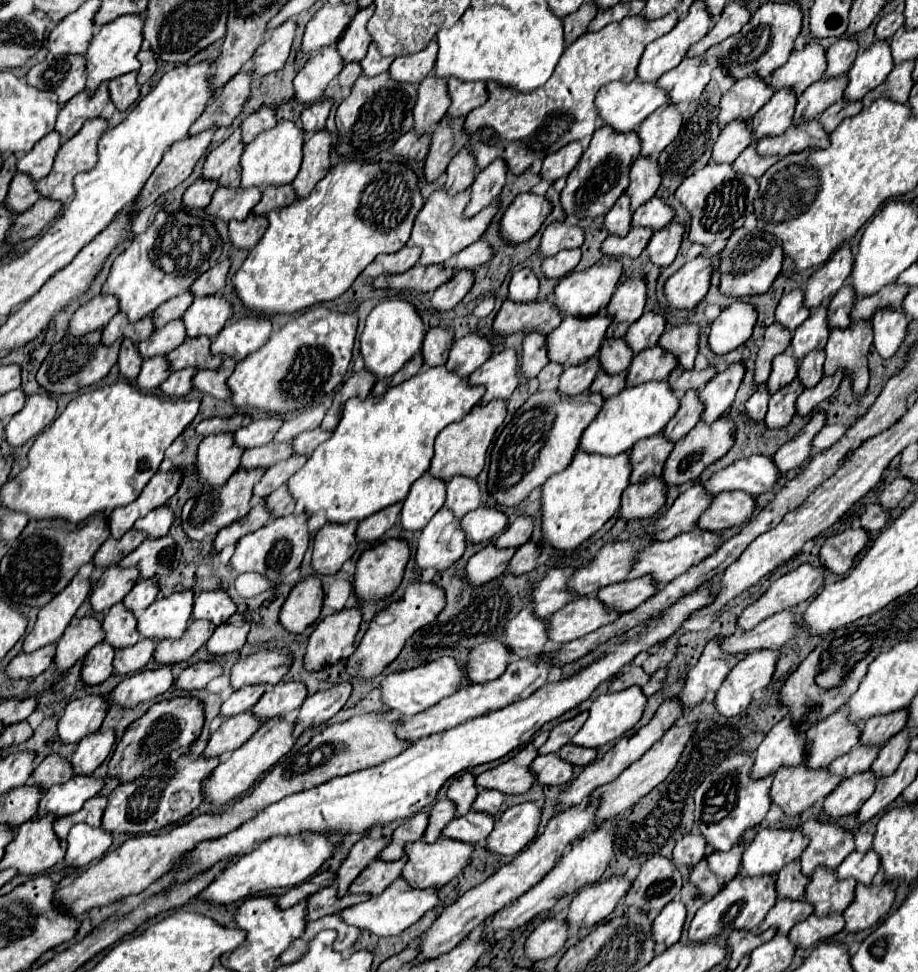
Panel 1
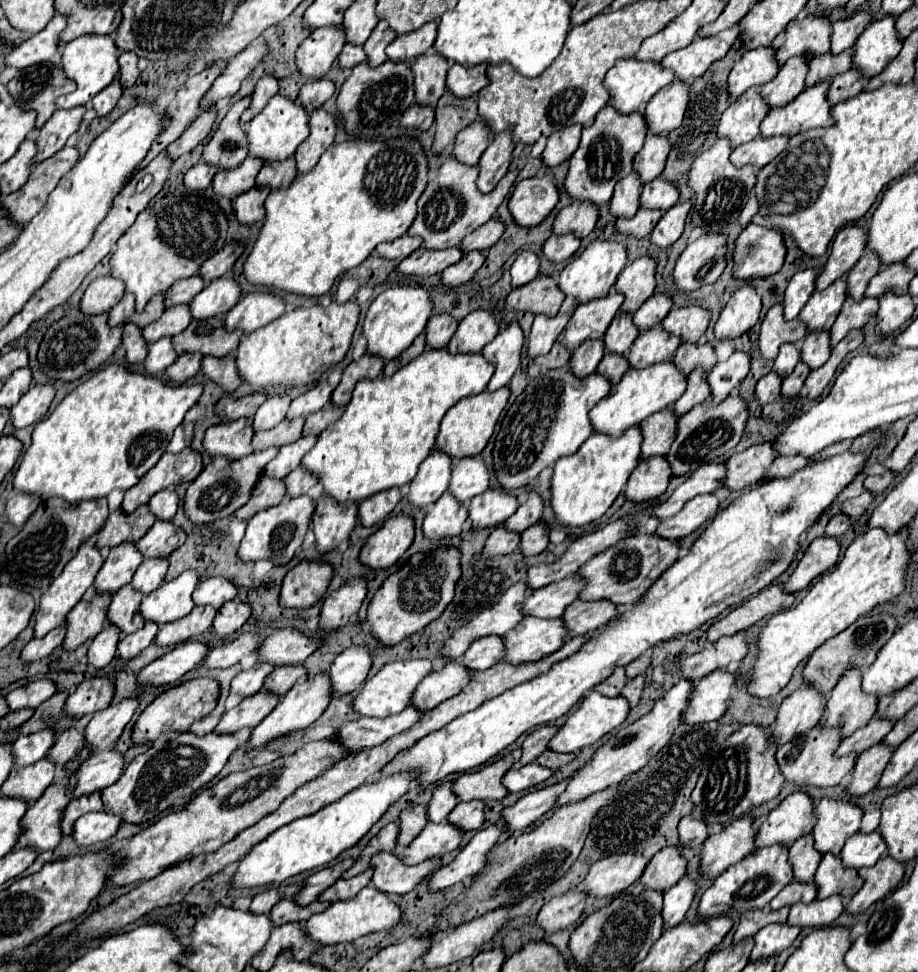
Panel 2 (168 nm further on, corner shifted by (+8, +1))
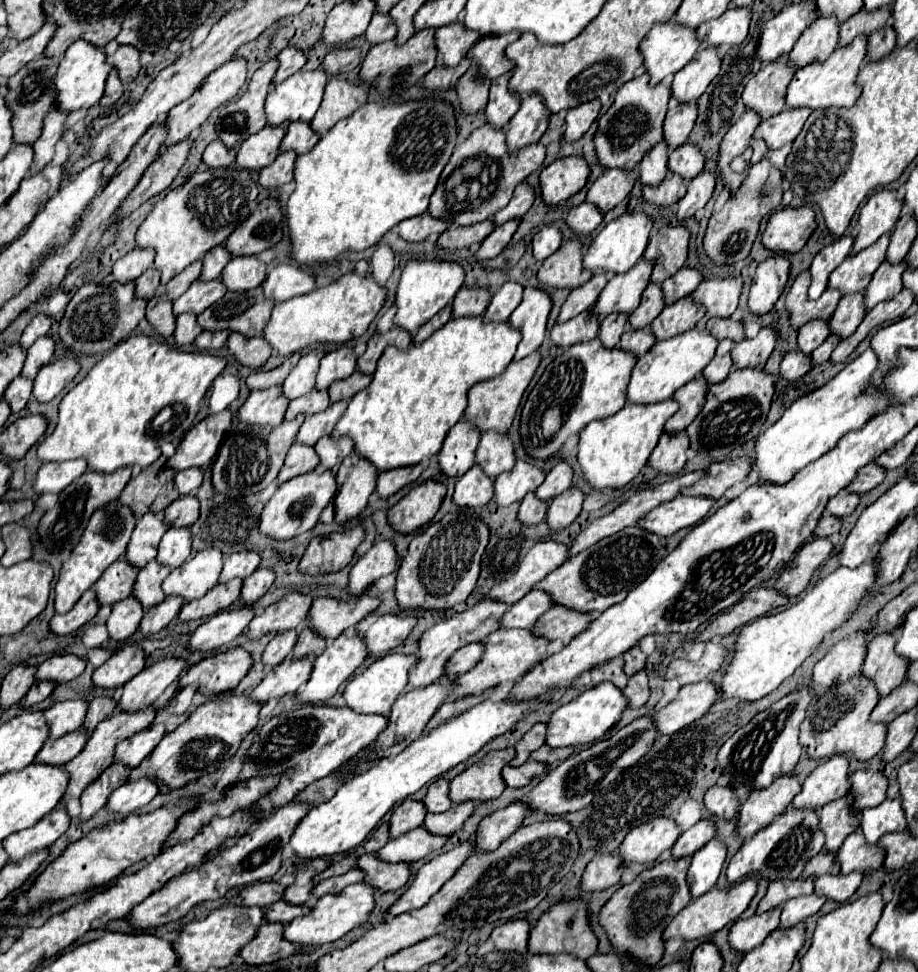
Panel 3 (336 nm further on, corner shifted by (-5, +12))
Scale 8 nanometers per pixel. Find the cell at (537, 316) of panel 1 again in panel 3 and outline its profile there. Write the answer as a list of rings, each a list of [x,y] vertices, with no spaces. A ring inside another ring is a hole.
[[[578,239],[564,241],[538,271],[538,279],[552,287],[580,287],[592,277],[592,271],[582,265],[582,243]]]

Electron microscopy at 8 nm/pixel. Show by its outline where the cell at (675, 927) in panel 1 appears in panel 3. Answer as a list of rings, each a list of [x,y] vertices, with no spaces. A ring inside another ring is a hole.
[[[716,837],[696,851],[696,855],[692,857],[692,865],[688,869],[688,887],[692,897],[704,895],[706,891],[712,889],[712,885],[716,885],[724,859],[726,859],[726,845]]]

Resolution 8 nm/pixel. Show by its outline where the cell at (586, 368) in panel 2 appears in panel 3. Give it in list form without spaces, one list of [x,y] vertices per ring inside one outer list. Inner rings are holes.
[[[612,313],[608,315],[602,325],[600,325],[600,341],[604,343],[604,347],[608,349],[614,349],[618,343],[620,343],[620,337],[624,333],[624,327],[626,327],[626,321],[628,321],[628,313]]]

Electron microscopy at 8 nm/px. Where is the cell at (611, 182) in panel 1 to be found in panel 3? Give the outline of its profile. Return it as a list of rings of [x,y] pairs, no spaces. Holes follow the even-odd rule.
[[[640,75],[616,93],[616,99],[612,107],[602,115],[598,123],[598,133],[594,137],[596,143],[596,153],[600,163],[606,169],[612,167],[624,167],[624,169],[634,169],[640,159],[662,139],[662,123],[664,115],[668,111],[668,99],[670,99],[670,87],[664,83],[650,85],[648,75]]]

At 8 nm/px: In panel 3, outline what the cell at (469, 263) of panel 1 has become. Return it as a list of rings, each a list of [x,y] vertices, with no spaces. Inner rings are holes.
[[[524,181],[524,183],[520,183],[520,185],[516,187],[514,197],[510,199],[510,203],[508,203],[502,211],[498,211],[498,213],[494,215],[494,219],[492,219],[494,225],[502,225],[502,223],[506,223],[506,221],[510,221],[510,219],[524,217],[526,211],[532,207],[532,203],[534,203],[534,189]]]

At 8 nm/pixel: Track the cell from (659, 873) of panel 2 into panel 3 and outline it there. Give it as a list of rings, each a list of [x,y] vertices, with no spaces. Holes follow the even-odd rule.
[[[700,819],[696,825],[692,825],[690,829],[686,829],[678,841],[672,847],[674,857],[686,857],[686,855],[694,855],[700,847],[704,847],[704,843],[708,843],[712,837],[716,835],[716,825],[712,819]]]

